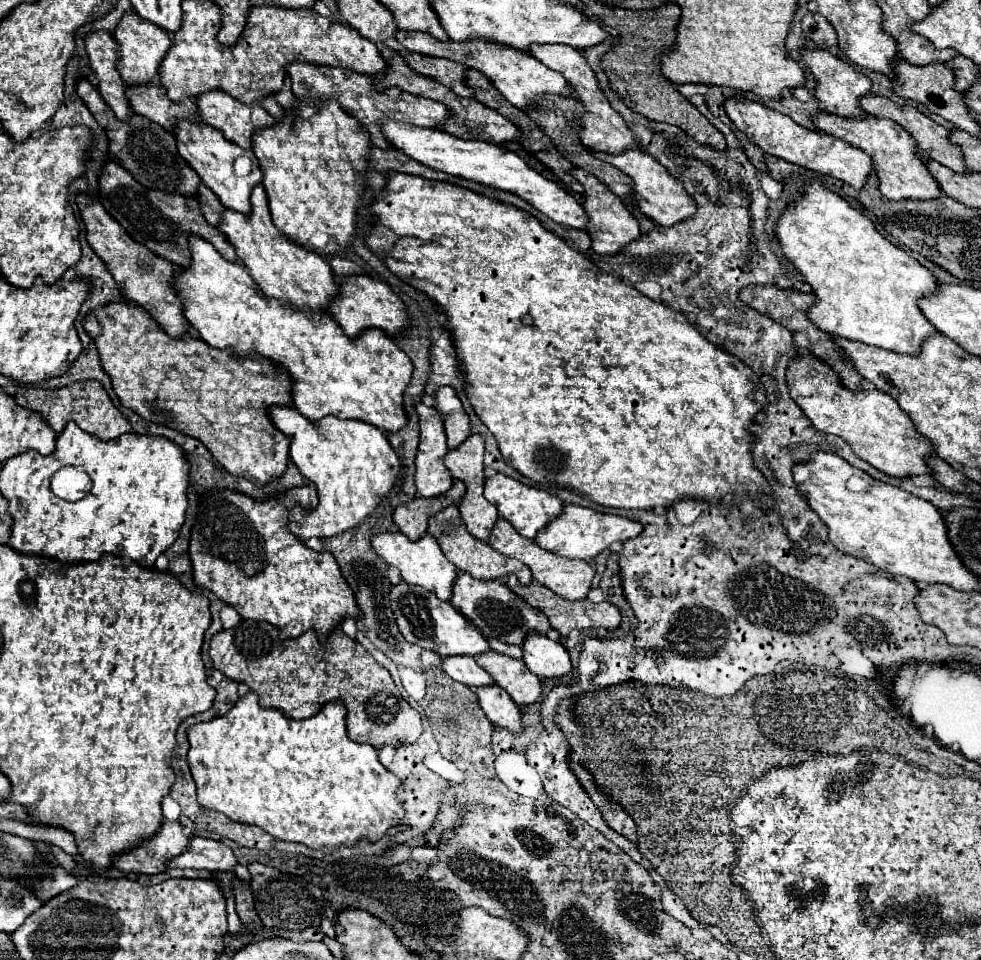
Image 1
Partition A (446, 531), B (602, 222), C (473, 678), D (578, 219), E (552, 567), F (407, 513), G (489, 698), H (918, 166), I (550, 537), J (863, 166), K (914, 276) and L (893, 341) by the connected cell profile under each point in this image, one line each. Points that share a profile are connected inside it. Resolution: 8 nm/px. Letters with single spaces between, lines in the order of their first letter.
A
B
C
D
E
F
G
H
I
J
K L

